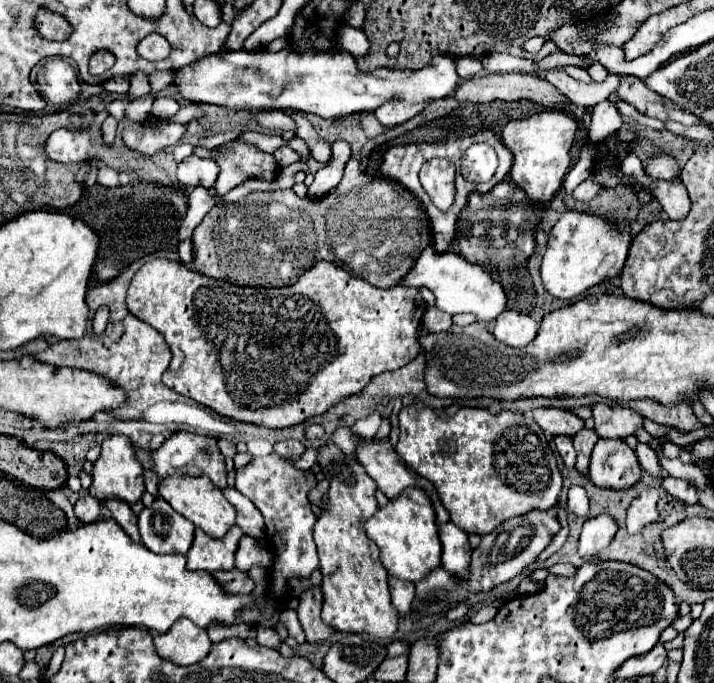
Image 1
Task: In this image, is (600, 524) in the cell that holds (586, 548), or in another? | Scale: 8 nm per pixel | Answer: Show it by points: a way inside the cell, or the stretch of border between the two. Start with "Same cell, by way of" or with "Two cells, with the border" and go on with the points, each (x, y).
Same cell, by way of (588, 536)

